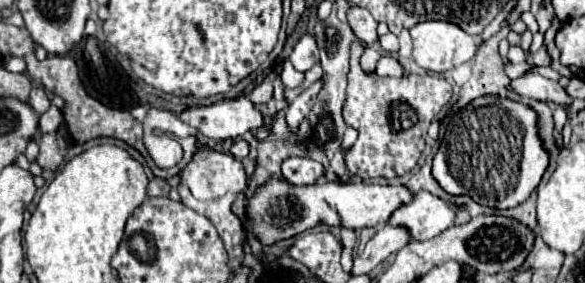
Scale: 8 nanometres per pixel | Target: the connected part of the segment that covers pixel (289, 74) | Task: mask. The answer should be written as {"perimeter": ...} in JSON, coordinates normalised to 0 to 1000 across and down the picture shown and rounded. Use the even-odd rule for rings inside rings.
{"perimeter":[[[492,208],[485,216],[485,244],[482,244],[479,272],[482,272],[482,293],[485,293],[489,307],[496,307],[496,314],[503,314],[503,307],[513,307],[513,300],[520,293],[520,258],[506,251]]]}

